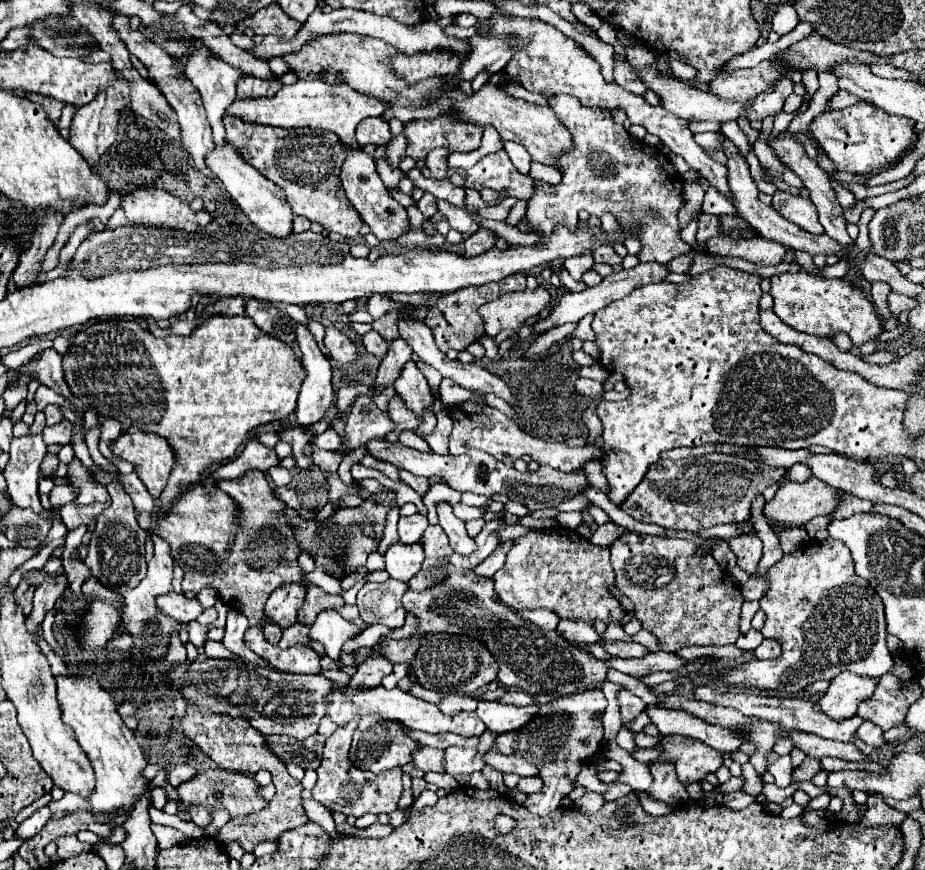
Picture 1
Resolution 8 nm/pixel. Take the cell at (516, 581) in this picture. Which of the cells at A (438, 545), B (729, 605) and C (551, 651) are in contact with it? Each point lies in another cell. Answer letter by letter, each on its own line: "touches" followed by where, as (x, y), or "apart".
A: apart
B: touches (611, 565)
C: touches (501, 599)

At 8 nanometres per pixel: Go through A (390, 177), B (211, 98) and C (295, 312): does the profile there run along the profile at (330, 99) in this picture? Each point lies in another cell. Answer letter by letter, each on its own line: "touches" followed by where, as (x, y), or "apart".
A: apart
B: touches (228, 105)
C: apart

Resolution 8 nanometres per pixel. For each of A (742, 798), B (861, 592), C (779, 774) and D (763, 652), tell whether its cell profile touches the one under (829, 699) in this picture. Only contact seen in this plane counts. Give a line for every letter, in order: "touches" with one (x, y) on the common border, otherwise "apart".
A: apart
B: touches (854, 673)
C: apart
D: apart

